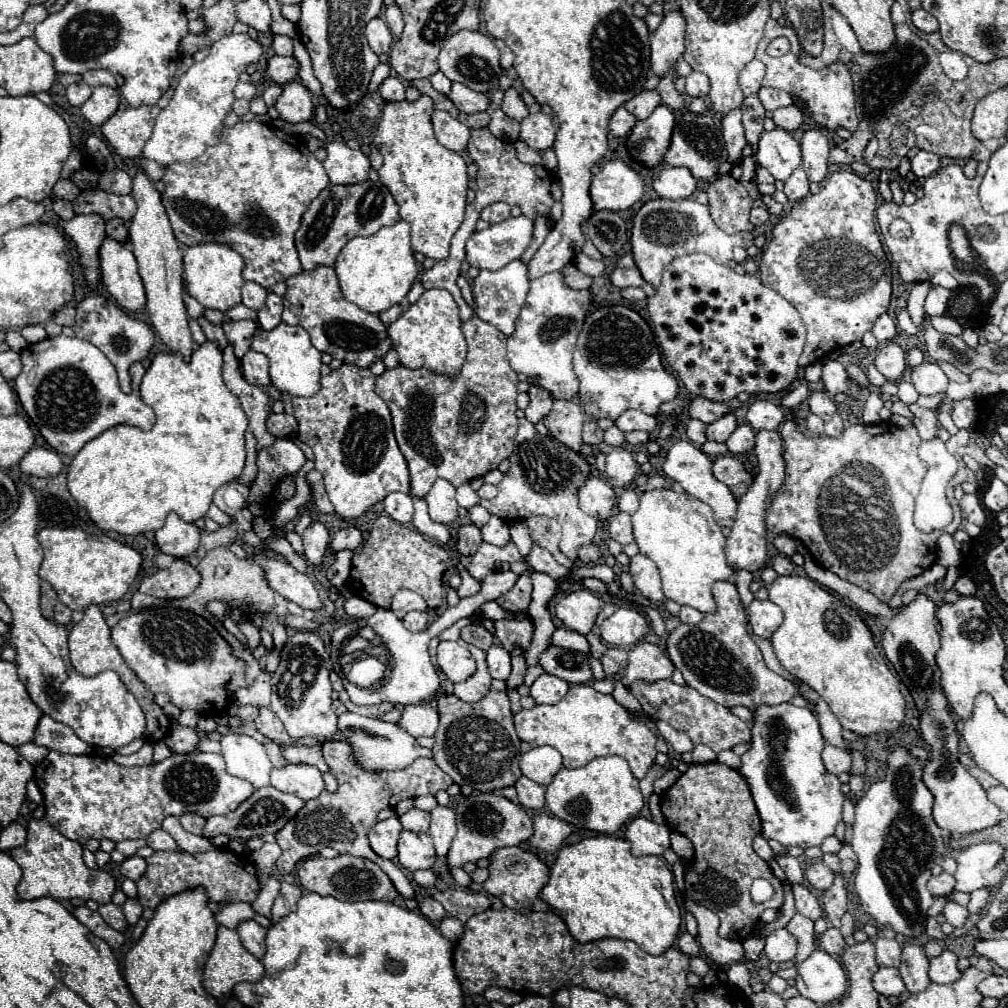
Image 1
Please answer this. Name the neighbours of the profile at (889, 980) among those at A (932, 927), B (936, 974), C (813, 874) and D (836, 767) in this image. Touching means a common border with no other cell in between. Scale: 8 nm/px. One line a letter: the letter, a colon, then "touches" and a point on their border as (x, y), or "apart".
A: apart
B: apart
C: apart
D: apart

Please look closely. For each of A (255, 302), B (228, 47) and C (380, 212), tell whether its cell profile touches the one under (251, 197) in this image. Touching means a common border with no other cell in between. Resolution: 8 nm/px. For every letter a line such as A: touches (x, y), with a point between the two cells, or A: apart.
A: touches (257, 284)
B: touches (200, 154)
C: touches (299, 227)

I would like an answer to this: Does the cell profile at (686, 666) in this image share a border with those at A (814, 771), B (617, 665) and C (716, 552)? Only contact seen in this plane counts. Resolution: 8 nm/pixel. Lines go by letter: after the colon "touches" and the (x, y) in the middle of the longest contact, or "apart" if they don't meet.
A: touches (770, 704)
B: apart
C: touches (713, 595)

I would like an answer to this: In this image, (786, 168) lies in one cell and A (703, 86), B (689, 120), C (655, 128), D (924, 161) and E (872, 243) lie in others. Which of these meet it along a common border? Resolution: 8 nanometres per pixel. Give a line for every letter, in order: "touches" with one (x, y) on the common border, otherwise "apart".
A: apart
B: apart
C: apart
D: apart
E: apart

